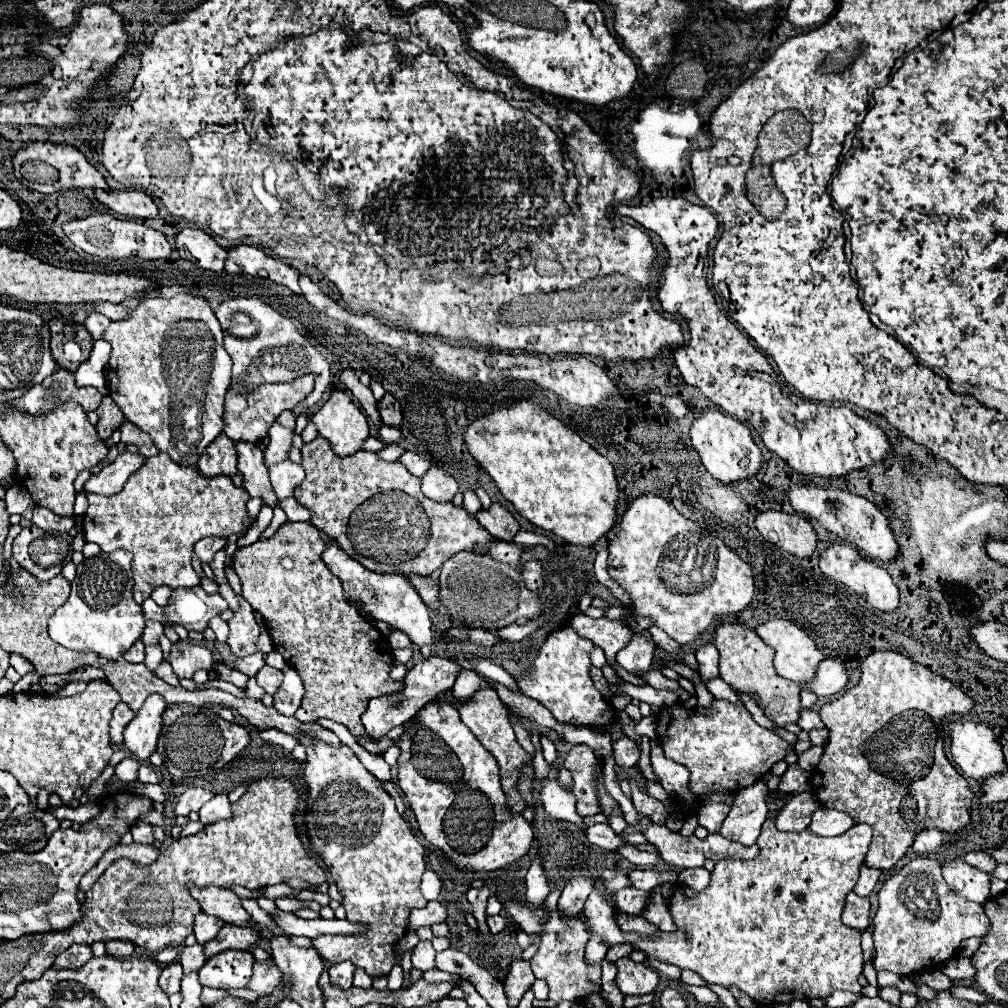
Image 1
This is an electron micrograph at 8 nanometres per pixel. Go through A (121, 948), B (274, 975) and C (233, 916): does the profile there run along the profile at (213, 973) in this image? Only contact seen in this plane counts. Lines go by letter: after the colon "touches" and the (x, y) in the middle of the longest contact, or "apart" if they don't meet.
A: apart
B: touches (252, 975)
C: apart

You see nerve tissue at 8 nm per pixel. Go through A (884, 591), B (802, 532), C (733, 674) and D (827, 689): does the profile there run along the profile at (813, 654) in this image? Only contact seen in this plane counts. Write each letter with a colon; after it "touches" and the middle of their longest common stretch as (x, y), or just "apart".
A: apart
B: apart
C: touches (773, 659)
D: touches (814, 673)

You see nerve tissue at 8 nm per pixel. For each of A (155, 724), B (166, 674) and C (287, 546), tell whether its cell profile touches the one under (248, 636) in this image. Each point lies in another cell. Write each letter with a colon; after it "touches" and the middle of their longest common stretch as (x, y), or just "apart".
A: apart
B: apart
C: touches (249, 603)

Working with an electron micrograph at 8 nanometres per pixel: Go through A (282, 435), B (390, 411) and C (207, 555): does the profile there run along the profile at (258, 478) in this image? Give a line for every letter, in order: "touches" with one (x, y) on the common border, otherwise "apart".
A: touches (263, 460)
B: apart
C: apart

